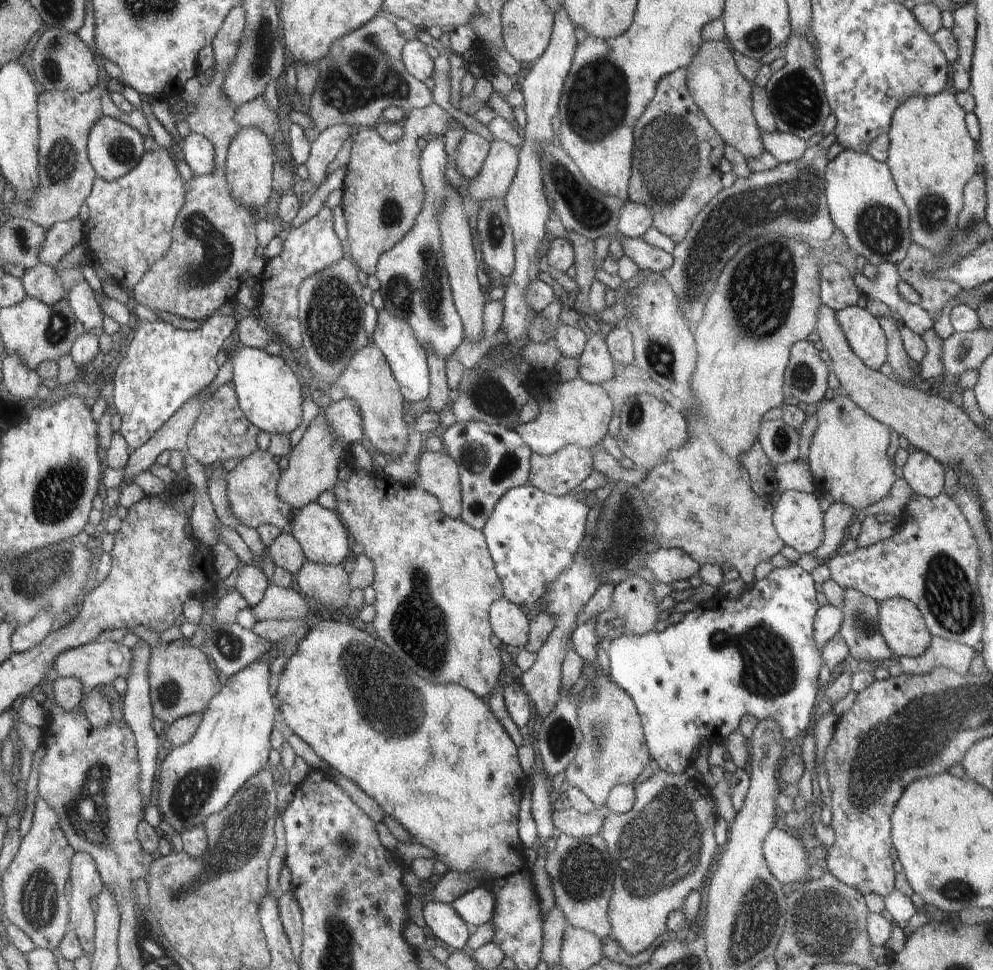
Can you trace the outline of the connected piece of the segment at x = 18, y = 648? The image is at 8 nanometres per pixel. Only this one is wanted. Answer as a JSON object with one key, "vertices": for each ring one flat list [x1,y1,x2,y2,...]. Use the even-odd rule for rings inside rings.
{"vertices":[[40,612,26,626,14,629,11,636,11,647,14,653,28,652,34,646,42,644,52,630,54,618,48,612]]}

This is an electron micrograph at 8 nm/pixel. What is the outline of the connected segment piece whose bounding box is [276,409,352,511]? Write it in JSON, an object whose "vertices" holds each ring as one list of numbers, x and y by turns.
{"vertices":[[320,412,312,420,310,425,306,428,301,440,292,448,287,458,281,464,280,478,278,478,278,498,282,502,286,502,294,511,317,501,318,496,324,490,331,490,332,486,336,484,338,478,338,468,340,462,345,462,347,454,352,453,352,445,345,448,342,442,338,442,324,418,324,412]]}

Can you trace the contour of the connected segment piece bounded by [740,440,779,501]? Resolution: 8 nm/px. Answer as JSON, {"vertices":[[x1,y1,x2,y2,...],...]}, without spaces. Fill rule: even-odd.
{"vertices":[[758,440,752,444,748,452,740,456,740,464,750,475,751,487,756,496,770,501,773,492,779,488,775,475,775,464,764,452]]}

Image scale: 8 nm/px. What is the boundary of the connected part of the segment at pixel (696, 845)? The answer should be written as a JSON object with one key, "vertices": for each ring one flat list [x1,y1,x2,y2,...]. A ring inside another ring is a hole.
{"vertices":[[654,773,635,790,634,806,626,813,611,813,602,824,600,836,606,841,614,862,614,884,608,907,612,938,626,954,643,953,656,938,667,931,666,919,670,912,684,906,690,892,696,892,705,880,708,866,718,855,714,826,718,818,711,789,686,773]]}

